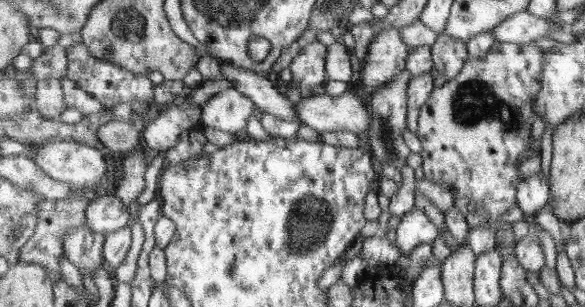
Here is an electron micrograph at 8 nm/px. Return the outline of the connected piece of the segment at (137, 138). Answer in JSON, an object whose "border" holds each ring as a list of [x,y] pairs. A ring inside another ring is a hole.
{"border":[[[111,120],[99,126],[97,137],[105,149],[122,153],[133,152],[144,143],[139,127],[123,120]]]}

